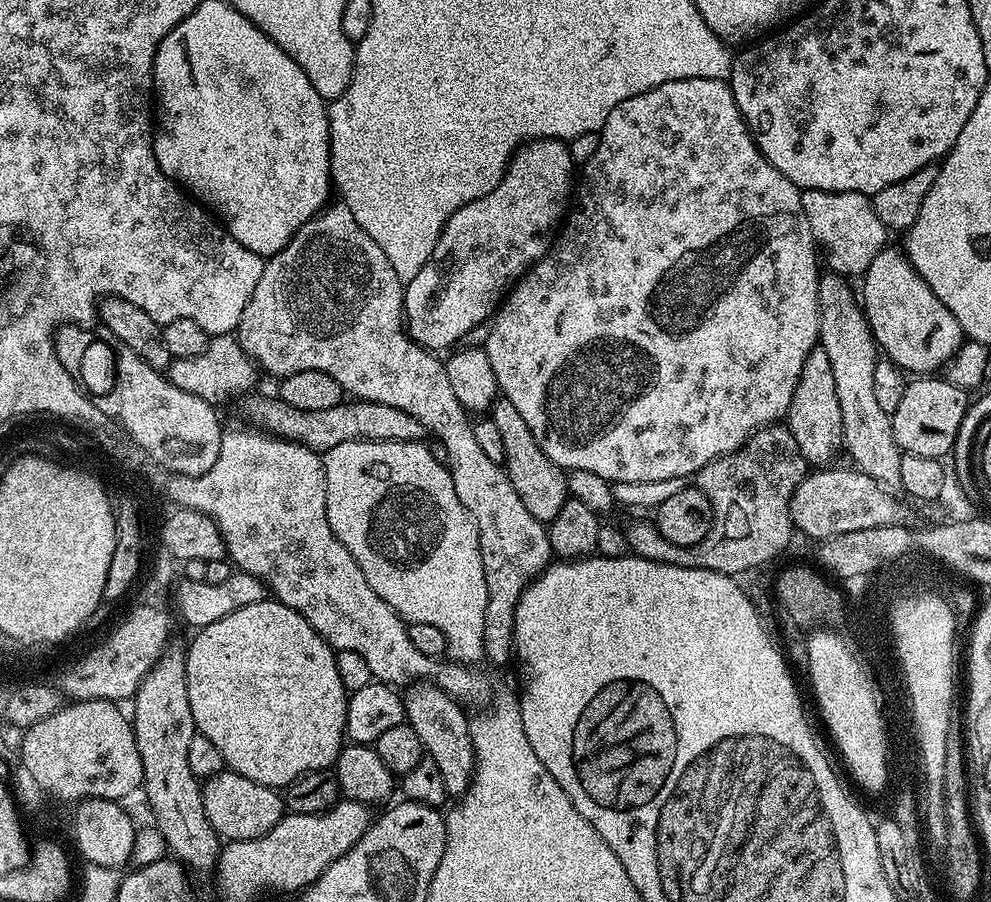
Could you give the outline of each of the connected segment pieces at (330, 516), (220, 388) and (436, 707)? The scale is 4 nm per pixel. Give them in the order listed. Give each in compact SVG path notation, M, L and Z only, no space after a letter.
M354 440L342 442L342 446L334 446L329 452L323 453L324 481L326 482L326 518L330 522L330 530L350 550L354 562L366 574L366 582L370 582L370 590L386 602L386 606L393 608L400 615L400 619L413 624L414 622L430 622L430 626L438 626L442 634L448 639L447 655L455 663L476 666L479 660L485 659L484 643L482 642L482 626L486 626L486 574L482 568L482 554L480 553L480 539L478 526L474 518L462 506L458 494L454 490L452 473L443 464L434 460L430 450L420 442L398 442L397 440Z
M235 335L213 336L209 339L206 350L202 354L194 354L194 358L175 358L166 369L169 382L178 386L178 390L186 390L186 394L194 394L213 406L221 406L235 392L248 394L256 384L258 365L250 359L246 350L242 350Z
M413 680L403 689L404 719L414 734L422 738L427 759L433 760L446 781L449 797L459 798L472 785L472 772L476 769L476 751L470 738L469 713L464 713L461 701L442 690L434 680Z

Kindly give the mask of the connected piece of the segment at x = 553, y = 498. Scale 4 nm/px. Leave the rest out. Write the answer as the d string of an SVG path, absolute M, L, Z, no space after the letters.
M500 398L490 409L490 419L498 426L502 433L502 444L504 446L503 467L508 473L514 490L518 490L518 498L526 505L526 510L534 514L534 518L551 522L562 510L562 506L570 497L568 493L565 469L559 468L538 446L534 434L530 434L530 426L526 426L526 418L518 414L514 402Z

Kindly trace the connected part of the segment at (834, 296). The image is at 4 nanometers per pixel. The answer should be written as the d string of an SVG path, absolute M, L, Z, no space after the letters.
M824 274L821 275L818 286L818 302L820 303L820 338L819 347L826 350L830 358L830 366L834 373L834 387L838 390L838 406L842 406L844 422L844 448L852 455L852 460L857 469L866 473L885 486L899 485L898 462L901 450L896 444L894 430L892 429L892 418L890 413L882 410L882 406L876 401L874 395L874 366L878 359L876 340L864 317L863 307L858 303L858 296L852 293L852 288L843 275Z

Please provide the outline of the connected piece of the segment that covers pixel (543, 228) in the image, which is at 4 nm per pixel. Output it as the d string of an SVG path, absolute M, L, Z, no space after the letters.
M530 140L527 141L513 156L508 164L508 170L504 173L502 182L498 182L498 186L494 186L494 190L490 190L490 194L486 194L482 198L478 198L474 202L470 202L466 206L462 206L452 215L446 222L446 226L442 230L442 234L434 250L432 251L432 259L426 262L426 266L422 266L422 270L418 270L418 274L411 280L404 289L404 314L406 317L406 327L408 335L412 337L416 343L421 344L423 348L429 350L441 350L440 348L451 349L453 346L459 345L460 340L470 330L474 330L474 326L485 323L499 309L502 301L507 297L510 289L515 285L516 281L532 267L537 264L543 256L552 248L552 243L566 219L566 213L570 208L570 201L574 196L574 165L570 158L570 150L567 143L563 140Z

